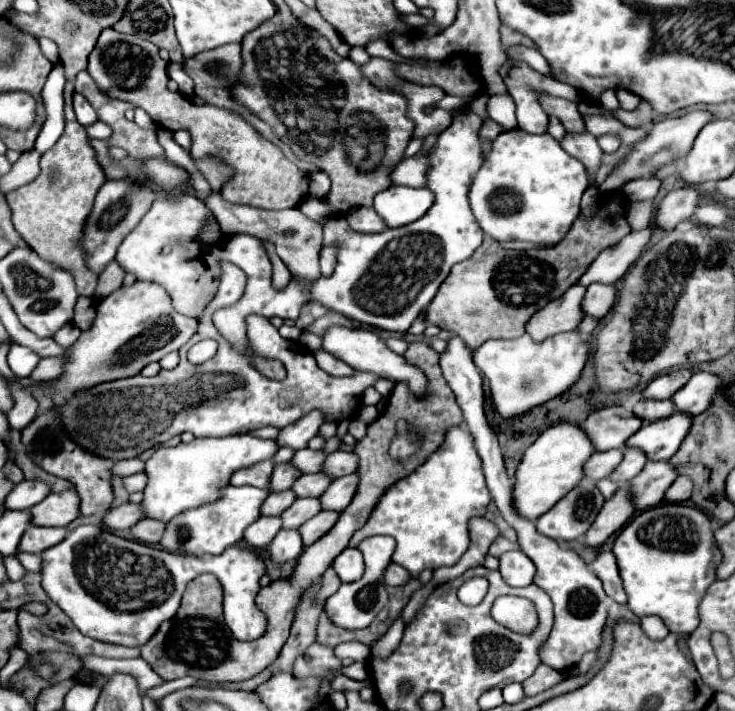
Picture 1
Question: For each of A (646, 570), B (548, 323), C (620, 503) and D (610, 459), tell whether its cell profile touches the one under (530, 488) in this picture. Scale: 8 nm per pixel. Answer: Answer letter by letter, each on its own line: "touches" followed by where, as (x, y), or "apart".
A: apart
B: apart
C: apart
D: touches (585, 462)

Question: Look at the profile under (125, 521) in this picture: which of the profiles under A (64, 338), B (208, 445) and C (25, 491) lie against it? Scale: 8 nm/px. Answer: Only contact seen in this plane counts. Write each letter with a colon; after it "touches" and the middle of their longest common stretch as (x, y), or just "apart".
A: apart
B: touches (142, 510)
C: apart

